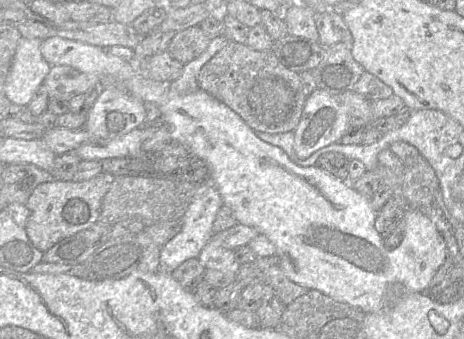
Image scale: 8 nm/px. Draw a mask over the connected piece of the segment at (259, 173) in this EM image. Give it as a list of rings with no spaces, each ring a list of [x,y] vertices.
[[[52,37],[42,41],[40,50],[43,58],[51,66],[66,65],[84,73],[95,74],[101,78],[101,83],[102,79],[106,78],[120,81],[134,97],[140,99],[143,102],[152,102],[157,105],[161,112],[161,122],[168,126],[173,139],[184,146],[192,156],[203,160],[207,164],[210,170],[210,183],[221,195],[223,205],[228,206],[233,211],[238,223],[257,229],[259,234],[266,235],[272,241],[276,247],[275,255],[277,255],[280,259],[280,268],[284,274],[294,283],[299,284],[308,290],[318,290],[333,300],[349,304],[350,306],[361,310],[365,314],[377,313],[383,311],[388,307],[389,304],[391,304],[392,300],[394,299],[394,296],[391,295],[392,288],[394,286],[400,286],[406,291],[424,293],[438,269],[446,261],[448,256],[446,242],[436,226],[426,215],[413,208],[408,208],[405,210],[403,214],[403,239],[397,247],[388,248],[385,245],[384,238],[382,236],[384,230],[380,227],[380,221],[382,221],[382,219],[380,217],[376,219],[377,213],[372,208],[370,199],[357,192],[349,181],[343,181],[316,165],[304,167],[294,163],[282,148],[261,140],[256,135],[256,132],[251,129],[236,112],[234,112],[227,105],[209,95],[205,91],[198,89],[194,93],[185,96],[173,97],[170,93],[169,82],[150,80],[139,73],[134,62],[125,61],[119,57],[113,56],[104,48],[92,46],[79,41],[72,41],[61,37]]]

